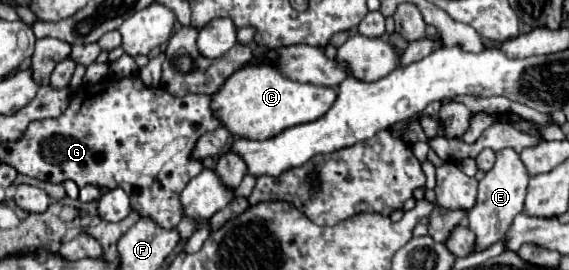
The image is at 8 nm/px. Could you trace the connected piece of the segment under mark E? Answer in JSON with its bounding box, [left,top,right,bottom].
[468,149,530,251]

